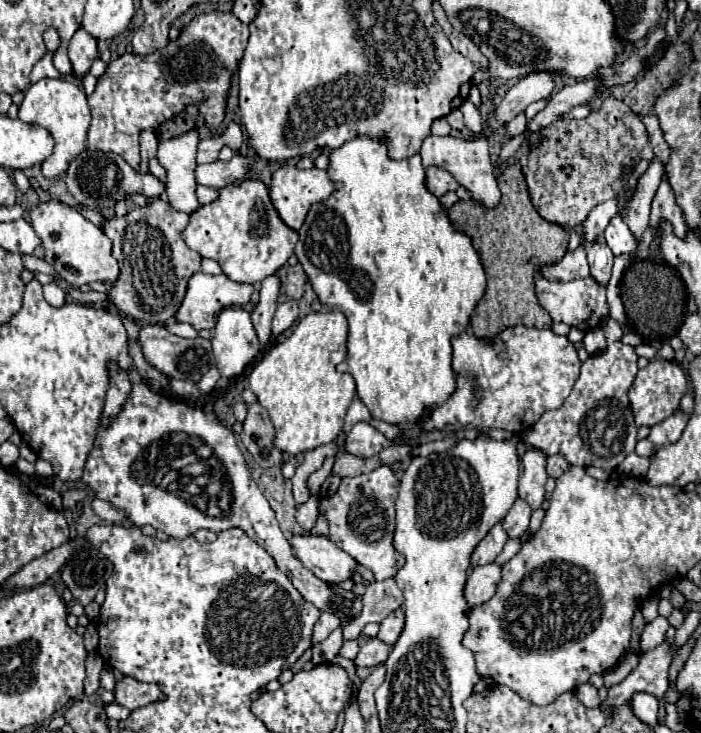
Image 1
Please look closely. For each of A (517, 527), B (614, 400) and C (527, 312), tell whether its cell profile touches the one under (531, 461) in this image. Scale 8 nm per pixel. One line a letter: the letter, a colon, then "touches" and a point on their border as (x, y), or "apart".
A: touches (526, 502)
B: touches (539, 451)
C: apart

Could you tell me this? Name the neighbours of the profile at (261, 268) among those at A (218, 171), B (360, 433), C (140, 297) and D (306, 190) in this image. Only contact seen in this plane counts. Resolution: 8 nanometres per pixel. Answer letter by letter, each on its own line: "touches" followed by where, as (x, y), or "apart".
A: touches (234, 183)
B: apart
C: touches (185, 241)
D: touches (278, 213)

